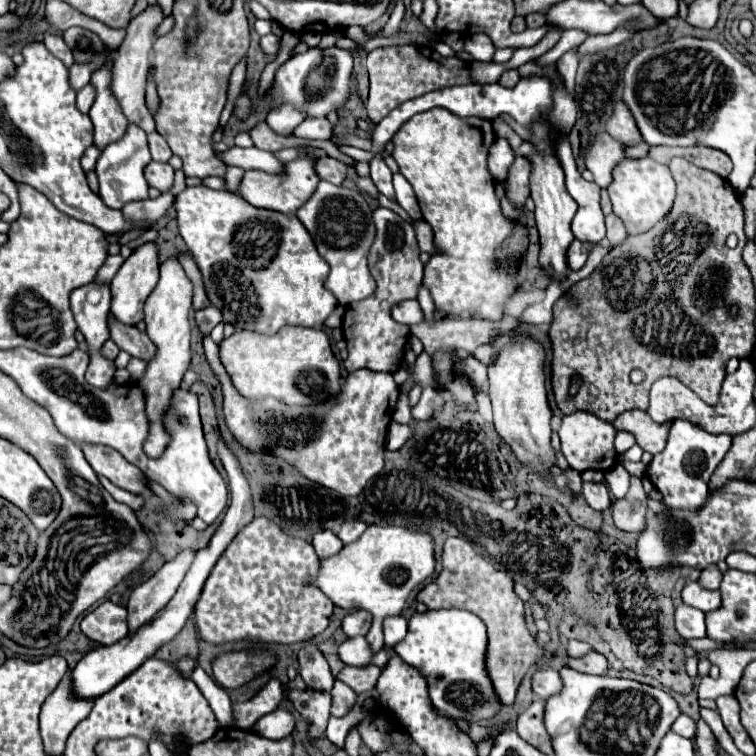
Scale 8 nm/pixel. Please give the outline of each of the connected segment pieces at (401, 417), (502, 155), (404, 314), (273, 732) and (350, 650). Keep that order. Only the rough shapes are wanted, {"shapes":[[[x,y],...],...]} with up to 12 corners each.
{"shapes":[[[400,394],[392,420],[410,424],[408,394]],[[504,138],[488,154],[490,176],[504,182],[514,154]],[[404,300],[392,308],[396,322],[418,324],[424,314],[418,300]],[[288,710],[262,716],[254,732],[268,740],[288,738],[294,718]],[[364,636],[346,638],[338,658],[346,666],[388,664],[388,652],[370,652]]]}

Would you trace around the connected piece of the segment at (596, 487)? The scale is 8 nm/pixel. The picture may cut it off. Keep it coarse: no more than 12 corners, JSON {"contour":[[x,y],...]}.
{"contour":[[584,482],[582,496],[598,512],[610,508],[608,488]]}

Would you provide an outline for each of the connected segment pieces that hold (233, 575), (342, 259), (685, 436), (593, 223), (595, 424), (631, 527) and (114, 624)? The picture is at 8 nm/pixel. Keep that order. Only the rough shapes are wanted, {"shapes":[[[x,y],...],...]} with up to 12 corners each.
{"shapes":[[[254,518],[196,604],[200,638],[306,642],[334,604],[312,544]],[[322,180],[296,216],[346,306],[372,296],[376,228],[358,190]],[[674,420],[646,474],[670,508],[696,510],[730,450]],[[568,138],[556,152],[578,204],[572,234],[580,242],[606,236],[600,188],[580,176]],[[588,412],[562,418],[566,462],[584,472],[616,464],[608,422]],[[632,476],[628,494],[612,502],[614,524],[626,532],[644,528],[646,494]],[[104,602],[82,620],[100,644],[128,634],[126,608]]]}

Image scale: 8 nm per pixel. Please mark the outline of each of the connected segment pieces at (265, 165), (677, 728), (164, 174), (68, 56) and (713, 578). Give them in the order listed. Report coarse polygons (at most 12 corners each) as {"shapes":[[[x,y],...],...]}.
{"shapes":[[[258,148],[218,154],[228,166],[284,174],[286,164]],[[678,716],[672,730],[684,738],[694,738],[696,722]],[[152,160],[144,178],[152,188],[168,192],[174,182],[170,164]],[[56,32],[44,34],[44,44],[66,66],[74,64],[72,50]],[[710,564],[698,578],[706,590],[718,590],[722,572]]]}

